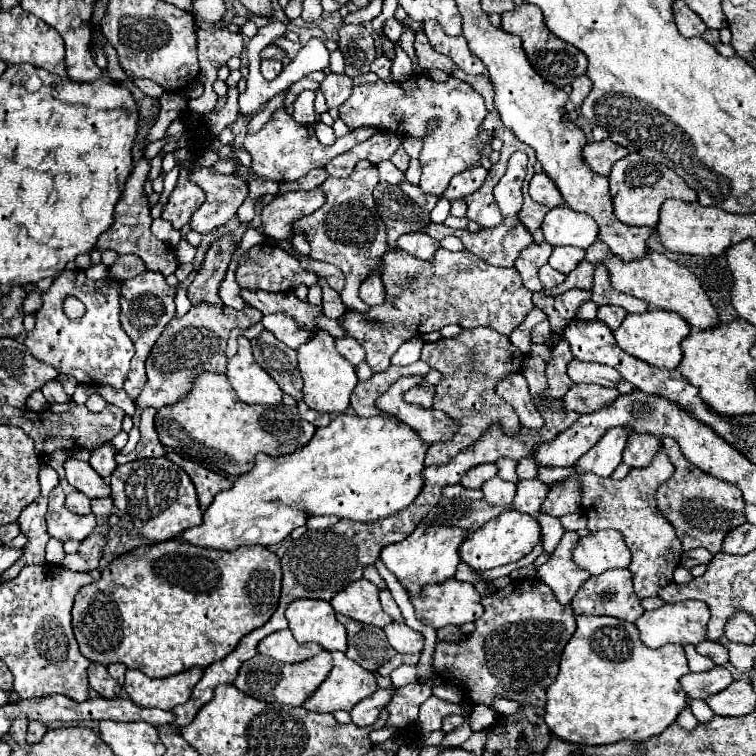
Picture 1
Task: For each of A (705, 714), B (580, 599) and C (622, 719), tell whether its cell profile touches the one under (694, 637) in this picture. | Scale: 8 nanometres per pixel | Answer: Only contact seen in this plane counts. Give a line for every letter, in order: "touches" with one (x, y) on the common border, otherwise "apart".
A: apart
B: touches (638, 617)
C: touches (649, 646)

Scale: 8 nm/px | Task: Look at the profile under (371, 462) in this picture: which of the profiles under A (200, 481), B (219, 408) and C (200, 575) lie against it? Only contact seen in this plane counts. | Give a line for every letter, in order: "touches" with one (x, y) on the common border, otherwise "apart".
A: touches (216, 494)
B: touches (300, 445)
C: touches (219, 549)

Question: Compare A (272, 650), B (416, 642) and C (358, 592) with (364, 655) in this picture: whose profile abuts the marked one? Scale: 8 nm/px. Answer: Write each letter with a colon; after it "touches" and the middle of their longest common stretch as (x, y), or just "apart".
A: apart
B: touches (387, 641)
C: touches (359, 621)

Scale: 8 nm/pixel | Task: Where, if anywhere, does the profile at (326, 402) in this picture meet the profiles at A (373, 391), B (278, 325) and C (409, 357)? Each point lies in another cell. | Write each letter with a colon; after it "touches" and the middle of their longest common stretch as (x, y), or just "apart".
A: touches (352, 393)
B: touches (305, 342)
C: apart

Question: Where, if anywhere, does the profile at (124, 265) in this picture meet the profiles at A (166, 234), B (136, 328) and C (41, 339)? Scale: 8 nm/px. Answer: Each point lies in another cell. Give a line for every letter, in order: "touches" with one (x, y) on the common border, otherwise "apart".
A: apart
B: touches (135, 276)
C: touches (115, 278)

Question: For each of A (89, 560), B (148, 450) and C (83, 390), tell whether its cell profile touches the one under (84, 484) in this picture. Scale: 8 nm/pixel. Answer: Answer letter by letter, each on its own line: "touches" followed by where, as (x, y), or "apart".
A: apart
B: apart
C: apart

